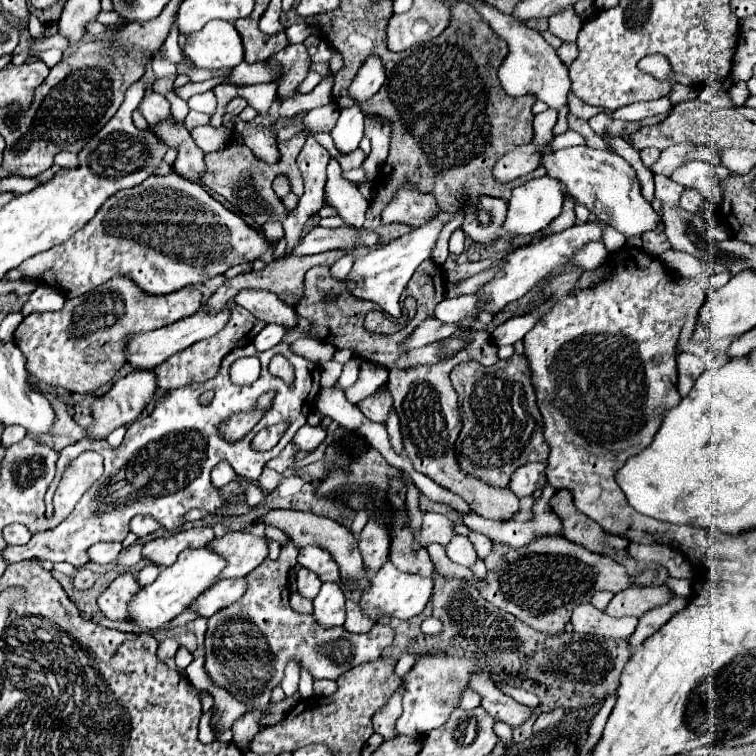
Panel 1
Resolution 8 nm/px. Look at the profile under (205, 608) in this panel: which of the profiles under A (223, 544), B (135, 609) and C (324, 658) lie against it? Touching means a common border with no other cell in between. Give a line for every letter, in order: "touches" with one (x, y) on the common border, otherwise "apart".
A: touches (232, 577)
B: touches (201, 593)
C: touches (235, 600)

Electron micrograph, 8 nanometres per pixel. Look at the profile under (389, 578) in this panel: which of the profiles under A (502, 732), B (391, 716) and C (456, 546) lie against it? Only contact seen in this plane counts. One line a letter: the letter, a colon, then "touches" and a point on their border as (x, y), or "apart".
A: apart
B: apart
C: apart

